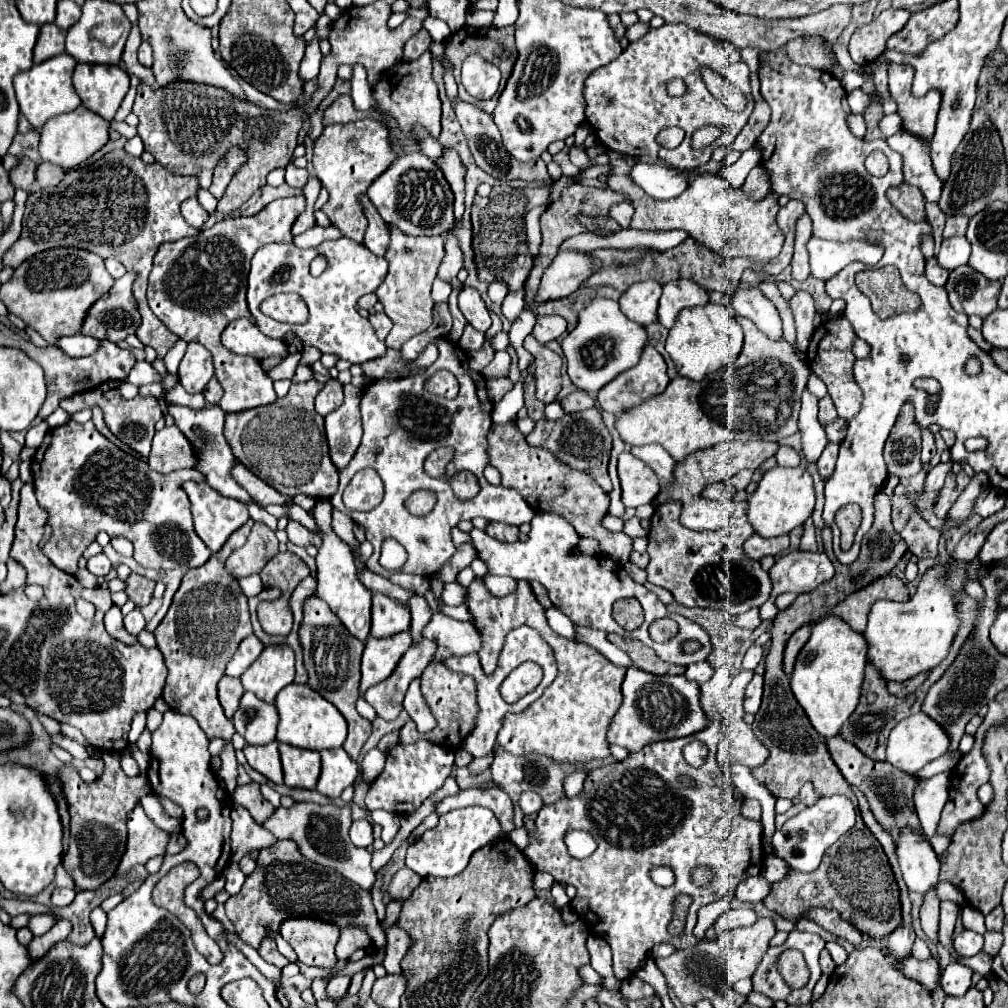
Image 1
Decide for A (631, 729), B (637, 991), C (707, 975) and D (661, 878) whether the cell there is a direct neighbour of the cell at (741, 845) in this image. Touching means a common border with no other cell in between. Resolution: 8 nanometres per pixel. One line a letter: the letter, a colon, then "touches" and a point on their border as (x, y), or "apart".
A: touches (667, 739)
B: touches (627, 977)
C: touches (689, 947)
D: touches (660, 885)

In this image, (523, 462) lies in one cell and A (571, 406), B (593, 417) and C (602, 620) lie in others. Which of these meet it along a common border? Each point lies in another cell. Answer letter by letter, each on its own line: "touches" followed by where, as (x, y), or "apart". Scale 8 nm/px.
A: apart
B: touches (567, 464)
C: touches (561, 517)

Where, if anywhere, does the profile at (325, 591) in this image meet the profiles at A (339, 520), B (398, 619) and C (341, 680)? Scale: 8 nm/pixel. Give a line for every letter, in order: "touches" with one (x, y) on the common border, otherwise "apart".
A: touches (333, 532)
B: touches (370, 614)
C: touches (339, 619)

